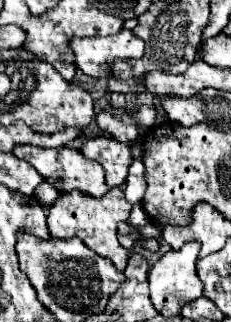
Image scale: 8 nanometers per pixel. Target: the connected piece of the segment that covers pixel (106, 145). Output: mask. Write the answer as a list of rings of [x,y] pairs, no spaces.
[[[99,136],[99,138],[87,140],[85,146],[81,148],[81,154],[87,156],[89,160],[99,162],[105,168],[109,188],[121,186],[127,180],[127,172],[133,162],[129,144],[121,144],[113,138]]]

